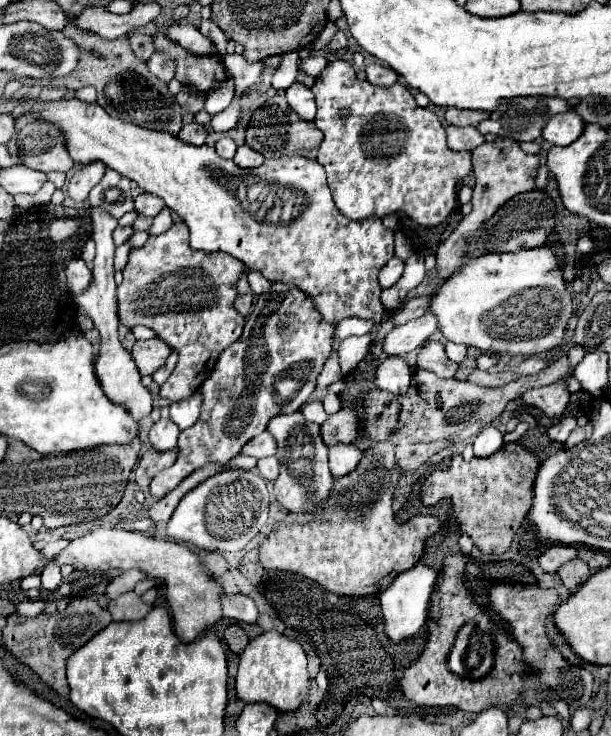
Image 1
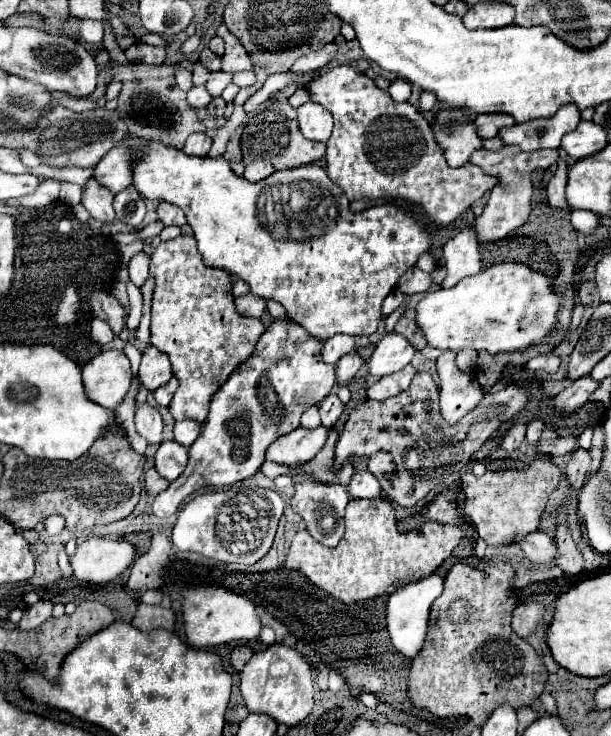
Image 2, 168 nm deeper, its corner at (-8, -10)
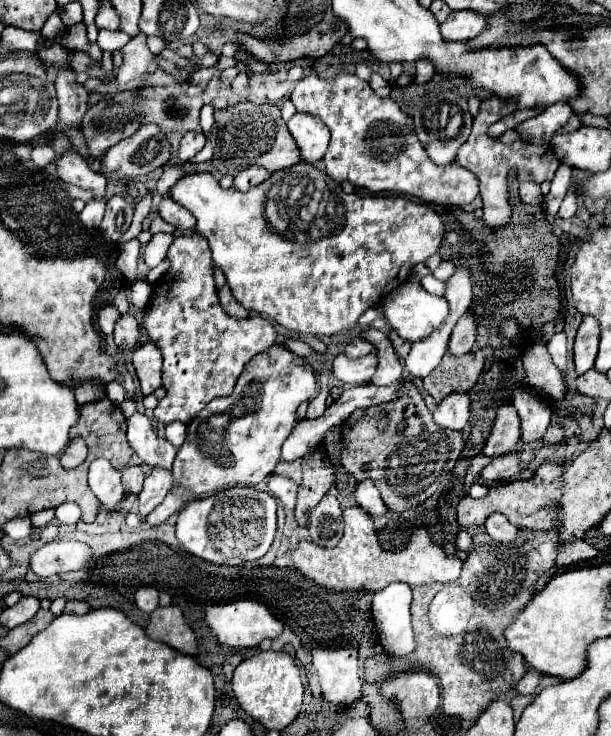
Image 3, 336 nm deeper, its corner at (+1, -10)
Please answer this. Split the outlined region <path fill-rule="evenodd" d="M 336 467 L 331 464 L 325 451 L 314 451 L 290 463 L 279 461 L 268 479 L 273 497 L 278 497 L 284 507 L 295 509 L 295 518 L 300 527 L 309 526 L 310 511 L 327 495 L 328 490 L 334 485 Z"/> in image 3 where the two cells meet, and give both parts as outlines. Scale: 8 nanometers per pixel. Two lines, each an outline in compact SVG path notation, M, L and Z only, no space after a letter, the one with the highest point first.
M314 451L290 463L279 461L273 474L289 476L298 484L295 518L300 527L309 526L310 511L334 485L336 467L325 451Z
M273 474L270 476L270 479L268 479L267 487L270 487L273 497L278 497L278 499L282 501L284 507L294 509L294 505L297 504L299 487L289 476Z

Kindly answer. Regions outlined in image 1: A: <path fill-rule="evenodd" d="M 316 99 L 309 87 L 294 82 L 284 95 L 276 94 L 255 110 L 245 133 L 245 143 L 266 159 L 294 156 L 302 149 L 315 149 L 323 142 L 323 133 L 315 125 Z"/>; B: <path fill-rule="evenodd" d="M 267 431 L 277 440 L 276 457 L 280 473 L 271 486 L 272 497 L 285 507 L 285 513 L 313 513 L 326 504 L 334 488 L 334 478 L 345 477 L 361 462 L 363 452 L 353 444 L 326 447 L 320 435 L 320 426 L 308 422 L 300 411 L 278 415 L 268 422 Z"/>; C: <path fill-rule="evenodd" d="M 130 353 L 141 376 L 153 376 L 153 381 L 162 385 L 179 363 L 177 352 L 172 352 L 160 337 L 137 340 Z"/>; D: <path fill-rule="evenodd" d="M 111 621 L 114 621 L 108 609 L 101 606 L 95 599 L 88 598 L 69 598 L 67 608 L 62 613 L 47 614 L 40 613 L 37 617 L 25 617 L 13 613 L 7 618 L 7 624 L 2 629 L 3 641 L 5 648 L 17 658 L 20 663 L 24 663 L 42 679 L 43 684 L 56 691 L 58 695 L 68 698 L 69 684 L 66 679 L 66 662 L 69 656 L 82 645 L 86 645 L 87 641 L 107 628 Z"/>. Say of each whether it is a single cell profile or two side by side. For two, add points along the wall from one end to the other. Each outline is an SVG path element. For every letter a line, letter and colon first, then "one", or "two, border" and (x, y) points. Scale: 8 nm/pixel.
A: two, border (284, 95), (287, 104), (294, 112), (304, 120), (313, 121)
B: two, border (328, 447), (327, 465), (334, 477)
C: two, border (171, 351), (166, 361), (151, 375)
D: one

